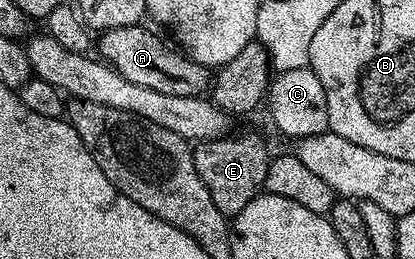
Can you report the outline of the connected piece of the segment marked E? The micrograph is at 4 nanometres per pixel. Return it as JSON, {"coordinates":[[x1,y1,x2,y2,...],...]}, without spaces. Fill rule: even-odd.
{"coordinates":[[246,132,243,136,227,134,219,140,203,140,193,145,194,165,208,186,208,194,212,194,212,202,216,202,216,210,220,210,228,218,233,218,252,202,252,198,262,195,266,187,266,175,272,159,272,152,254,132]]}

